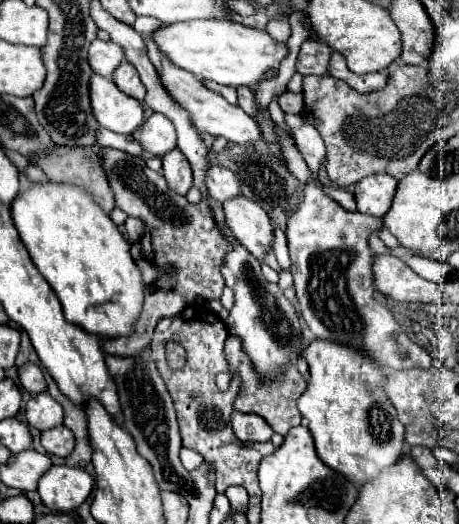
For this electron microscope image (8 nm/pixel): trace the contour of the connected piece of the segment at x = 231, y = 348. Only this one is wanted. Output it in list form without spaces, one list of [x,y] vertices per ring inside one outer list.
[[[228,337],[226,343],[224,343],[224,355],[226,355],[226,361],[230,363],[232,371],[236,375],[240,375],[242,379],[242,387],[240,387],[240,393],[238,397],[234,399],[234,409],[240,411],[240,413],[254,413],[254,415],[260,415],[272,429],[274,433],[278,435],[286,435],[292,427],[300,425],[302,423],[302,415],[300,411],[296,409],[296,399],[306,391],[306,381],[302,379],[302,375],[298,373],[296,365],[290,365],[286,367],[286,375],[282,379],[282,383],[270,383],[270,385],[262,385],[262,381],[258,379],[250,359],[246,357],[246,353],[242,351],[242,343],[240,339],[236,337]]]

